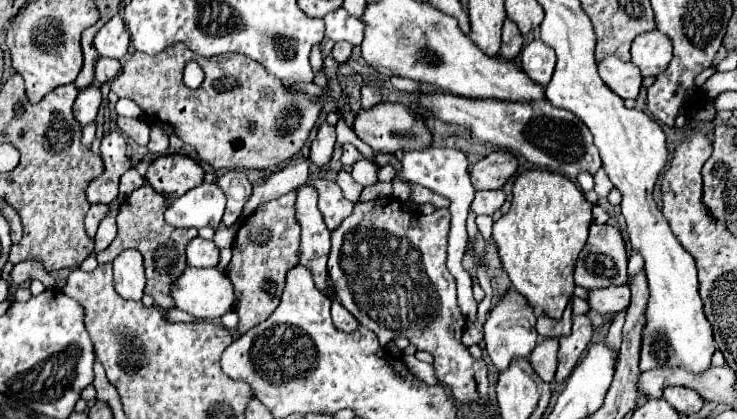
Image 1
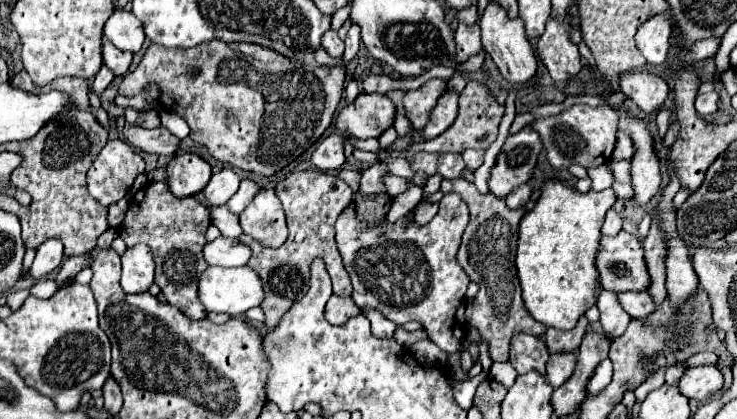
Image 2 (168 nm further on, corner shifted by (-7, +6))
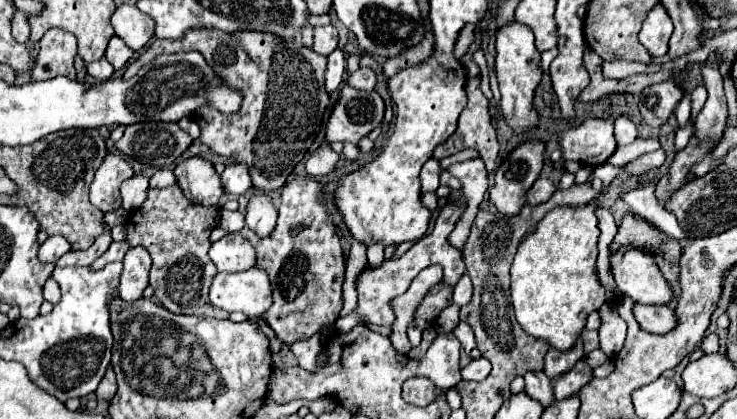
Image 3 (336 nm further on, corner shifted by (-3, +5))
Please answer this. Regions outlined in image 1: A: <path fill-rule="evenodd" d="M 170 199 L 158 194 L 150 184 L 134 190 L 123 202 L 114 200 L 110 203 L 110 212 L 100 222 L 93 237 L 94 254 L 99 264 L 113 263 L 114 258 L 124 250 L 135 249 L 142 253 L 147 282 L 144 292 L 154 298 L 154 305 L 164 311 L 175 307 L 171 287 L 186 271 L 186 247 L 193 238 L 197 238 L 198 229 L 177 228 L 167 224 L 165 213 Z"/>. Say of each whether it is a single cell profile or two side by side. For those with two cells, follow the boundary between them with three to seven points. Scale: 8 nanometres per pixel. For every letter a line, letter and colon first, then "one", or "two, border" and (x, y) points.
A: two, border (121, 202), (114, 217), (117, 228), (116, 235), (105, 249), (97, 254)

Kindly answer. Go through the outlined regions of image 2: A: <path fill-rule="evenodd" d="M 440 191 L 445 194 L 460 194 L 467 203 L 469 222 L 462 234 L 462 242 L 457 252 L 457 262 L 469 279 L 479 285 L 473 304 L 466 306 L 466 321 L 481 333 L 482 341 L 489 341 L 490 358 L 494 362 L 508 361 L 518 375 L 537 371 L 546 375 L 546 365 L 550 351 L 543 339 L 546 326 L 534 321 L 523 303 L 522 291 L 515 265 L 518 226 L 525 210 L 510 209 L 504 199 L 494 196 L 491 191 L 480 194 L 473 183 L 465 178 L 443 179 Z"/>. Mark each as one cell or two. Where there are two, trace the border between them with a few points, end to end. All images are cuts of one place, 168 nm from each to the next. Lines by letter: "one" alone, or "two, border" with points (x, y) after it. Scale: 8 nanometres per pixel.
A: two, border (542, 338), (525, 331), (516, 331), (510, 337), (508, 343), (508, 360)

